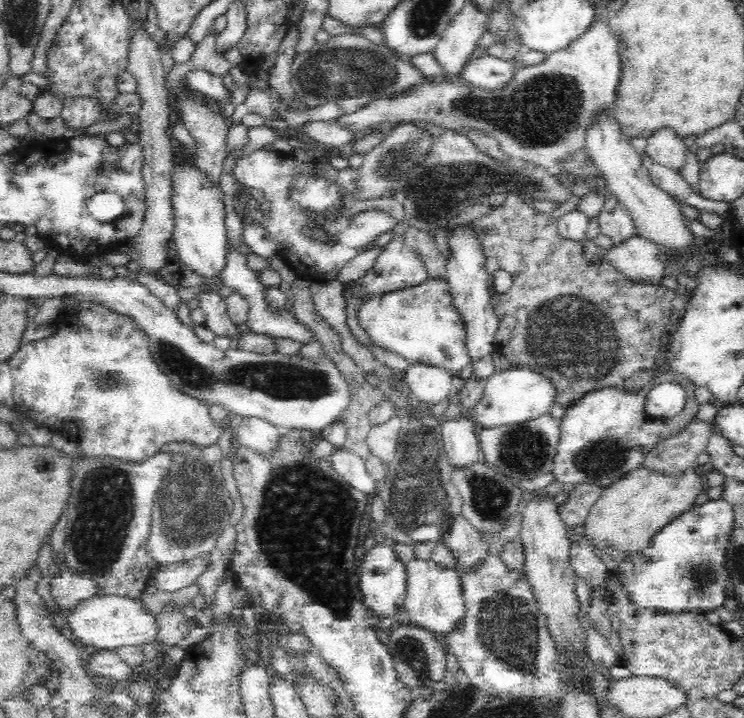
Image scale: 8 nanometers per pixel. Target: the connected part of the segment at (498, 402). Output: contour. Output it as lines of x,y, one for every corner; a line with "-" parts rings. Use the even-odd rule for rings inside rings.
524,365
513,366
499,374
492,374
484,388
484,397
470,414
479,429
526,422
526,420
549,414
557,397
557,387
550,378
537,374
531,370
531,367

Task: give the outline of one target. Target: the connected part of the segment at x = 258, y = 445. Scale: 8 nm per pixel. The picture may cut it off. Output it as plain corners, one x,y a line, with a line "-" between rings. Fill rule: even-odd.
244,416
236,428
238,444
257,451
269,451
280,436
281,430
265,419

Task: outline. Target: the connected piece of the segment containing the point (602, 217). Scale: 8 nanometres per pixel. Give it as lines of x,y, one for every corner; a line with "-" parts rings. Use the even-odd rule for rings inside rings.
612,196
604,201
602,210
597,214
599,232
610,237
614,244
622,242
634,234
633,222
626,209

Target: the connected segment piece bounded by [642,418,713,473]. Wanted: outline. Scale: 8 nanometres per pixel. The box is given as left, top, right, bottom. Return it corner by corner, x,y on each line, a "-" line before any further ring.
693,419
676,436
660,442
642,466
660,469
664,473
697,467
698,455
706,451
712,430
712,426
704,420

